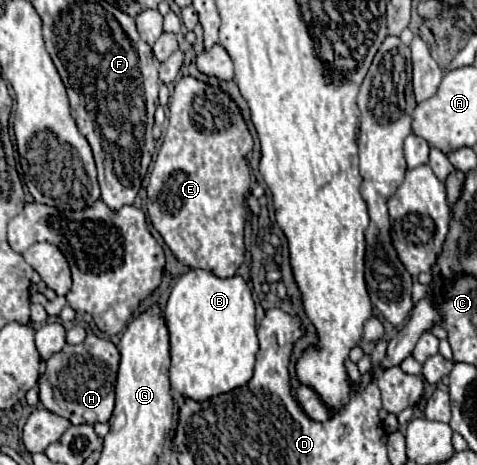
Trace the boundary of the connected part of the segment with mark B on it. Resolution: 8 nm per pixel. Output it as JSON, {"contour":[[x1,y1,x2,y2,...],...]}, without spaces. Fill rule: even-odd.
{"contour":[[201,268,185,272,171,290,165,320,171,340,169,376,177,392,193,400,207,400,251,380,259,340,255,302,243,276,217,278,211,270]]}

